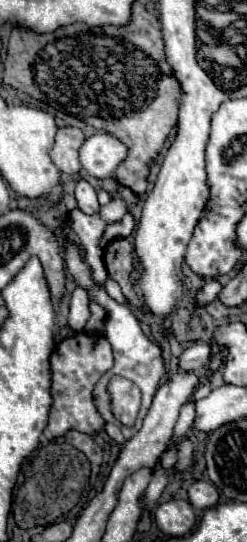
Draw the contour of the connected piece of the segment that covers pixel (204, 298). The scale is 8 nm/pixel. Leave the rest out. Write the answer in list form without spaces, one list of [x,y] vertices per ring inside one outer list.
[[[210,280],[210,282],[206,282],[206,284],[204,284],[204,288],[198,292],[198,302],[200,302],[200,304],[212,302],[221,290],[222,286],[218,280]]]

